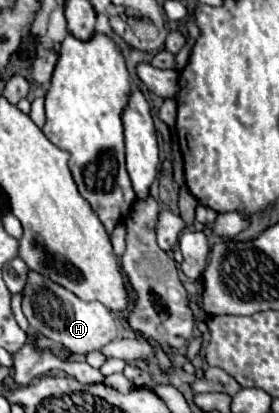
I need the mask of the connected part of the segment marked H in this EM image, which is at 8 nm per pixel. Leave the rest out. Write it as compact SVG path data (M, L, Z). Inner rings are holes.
M36 272L28 274L22 310L24 310L32 330L62 344L66 350L70 350L72 354L78 354L78 356L88 356L90 352L104 348L118 334L114 318L104 304L100 304L96 300L84 302L76 294L68 292L66 288L54 284L52 280L48 280Z

